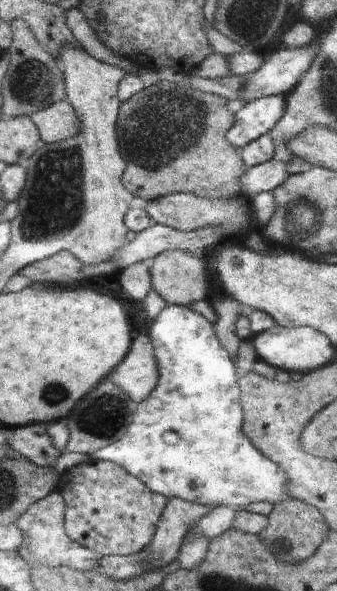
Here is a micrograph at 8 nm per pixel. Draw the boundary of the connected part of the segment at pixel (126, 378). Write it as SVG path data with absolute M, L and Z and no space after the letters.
M139 331L141 333L131 343L127 357L121 361L121 365L115 367L111 375L111 381L119 383L119 387L123 387L137 403L157 387L160 373L153 349L149 347L147 331Z

